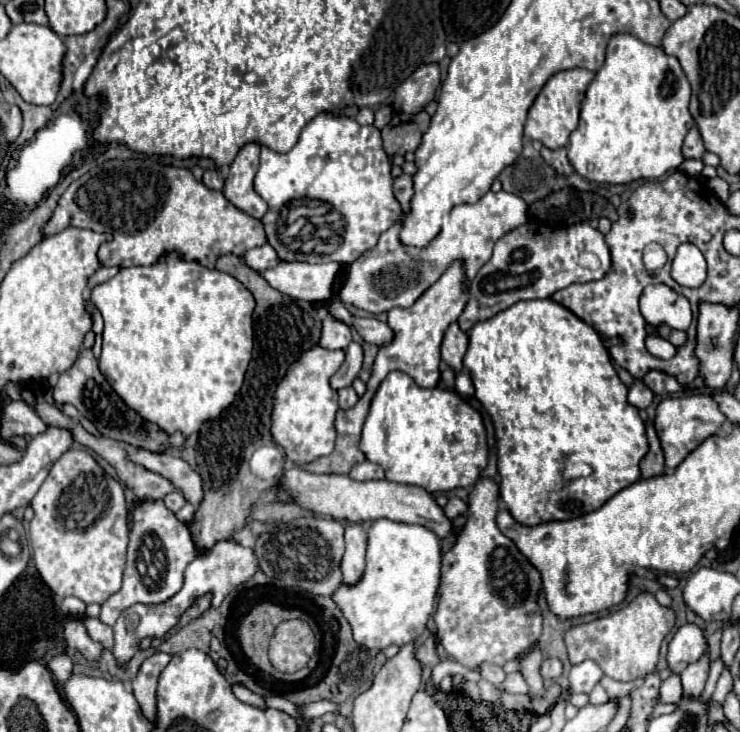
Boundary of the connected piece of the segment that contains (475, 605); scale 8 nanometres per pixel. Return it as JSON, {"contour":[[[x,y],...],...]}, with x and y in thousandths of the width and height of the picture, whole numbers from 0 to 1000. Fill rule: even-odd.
{"contour":[[[651,652],[632,676],[632,701],[624,725],[616,734],[611,750],[597,761],[597,796],[595,796],[595,824],[586,840],[592,873],[605,898],[619,906],[646,914],[649,906],[681,908],[716,889],[716,884],[732,867],[732,840],[724,827],[730,807],[730,783],[714,769],[714,764],[700,753],[700,747],[673,723],[673,679],[676,665],[668,654]]]}

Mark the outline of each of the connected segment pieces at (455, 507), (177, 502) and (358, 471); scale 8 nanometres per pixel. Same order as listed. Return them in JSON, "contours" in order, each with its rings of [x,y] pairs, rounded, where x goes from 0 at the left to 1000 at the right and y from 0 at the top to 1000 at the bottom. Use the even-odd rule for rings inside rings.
{"contours":[[[[611,679],[611,682],[603,687],[600,701],[603,701],[605,709],[616,709],[619,704],[627,704],[627,701],[630,701],[630,687],[627,687],[624,682],[619,682],[619,679]]],[[[241,671],[227,673],[227,676],[222,679],[222,690],[224,690],[227,695],[232,695],[235,701],[238,701],[238,698],[243,698],[243,695],[249,693],[249,687],[251,687],[251,682],[249,682],[249,679],[246,679],[246,673],[241,673]]],[[[489,630],[484,633],[476,643],[473,643],[473,652],[481,654],[481,657],[503,657],[503,654],[519,654],[519,641],[508,633],[500,633],[500,630]]]]}

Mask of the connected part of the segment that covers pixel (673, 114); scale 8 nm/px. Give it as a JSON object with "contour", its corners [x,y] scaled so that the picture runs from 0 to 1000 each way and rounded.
{"contour":[[[835,45],[824,53],[819,67],[816,92],[805,100],[803,111],[792,122],[786,138],[784,171],[770,184],[768,220],[776,234],[800,250],[843,253],[859,245],[886,245],[924,223],[919,209],[922,193],[938,163],[930,152],[932,113],[914,78],[905,78],[895,64],[881,64],[849,45]]]}

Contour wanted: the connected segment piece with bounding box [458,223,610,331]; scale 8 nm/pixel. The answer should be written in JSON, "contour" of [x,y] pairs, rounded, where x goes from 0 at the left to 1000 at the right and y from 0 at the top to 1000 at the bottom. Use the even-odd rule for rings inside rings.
{"contour":[[[795,305],[770,310],[735,313],[727,307],[705,307],[670,329],[662,357],[646,370],[635,389],[635,408],[627,428],[619,433],[624,452],[638,444],[665,436],[670,428],[692,419],[697,411],[738,408],[749,398],[773,387],[795,387],[816,378],[824,367],[824,343],[816,321]],[[719,313],[719,316],[716,316]]]}

